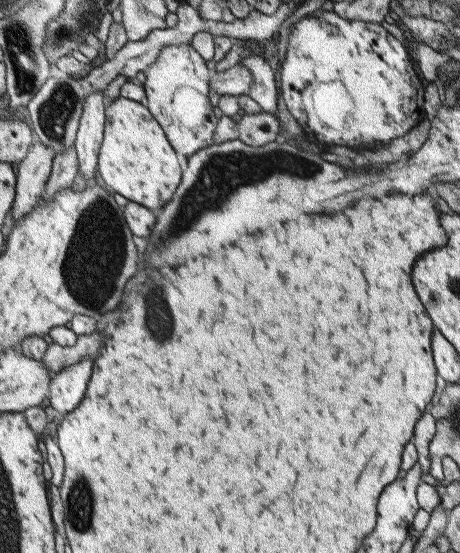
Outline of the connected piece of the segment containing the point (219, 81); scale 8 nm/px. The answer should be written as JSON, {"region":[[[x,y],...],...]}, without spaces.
{"region":[[[237,64],[223,72],[211,72],[210,87],[219,95],[243,95],[250,92],[254,77],[245,64]]]}

